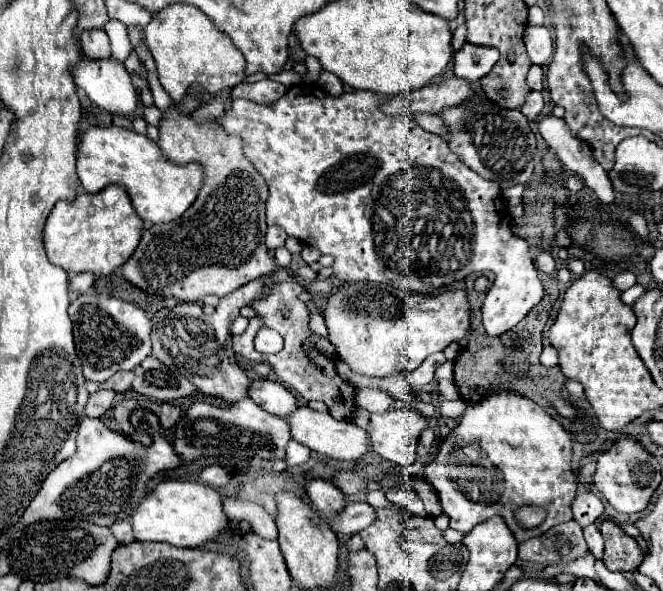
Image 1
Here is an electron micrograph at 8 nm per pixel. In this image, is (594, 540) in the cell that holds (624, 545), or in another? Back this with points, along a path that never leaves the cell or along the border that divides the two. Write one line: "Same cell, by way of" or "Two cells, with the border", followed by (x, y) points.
Two cells, with the border (599, 523), (600, 532), (604, 539), (604, 553), (602, 559)

